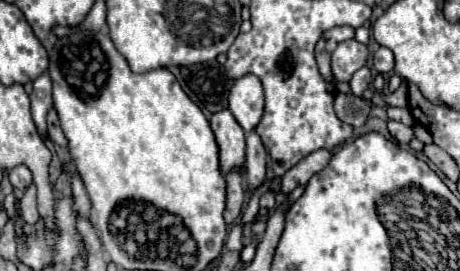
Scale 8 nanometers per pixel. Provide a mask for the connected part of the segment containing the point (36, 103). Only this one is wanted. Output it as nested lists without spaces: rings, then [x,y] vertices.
[[[47,72],[33,80],[33,92],[29,94],[29,98],[31,98],[31,114],[37,132],[41,138],[49,138],[45,120],[47,120],[47,112],[53,108],[53,98],[51,98],[51,82]]]

